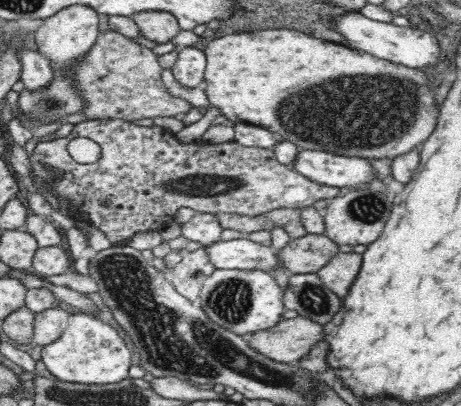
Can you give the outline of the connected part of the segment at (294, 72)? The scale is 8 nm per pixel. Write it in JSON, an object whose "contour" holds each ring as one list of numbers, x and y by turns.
{"contour":[[264,29,264,31,252,31,250,33,230,34,224,37,214,38,205,49,207,57,205,69,205,94,209,102,214,107,220,109,221,114,230,121,243,121,244,123,259,125,264,129,269,129,272,134,277,135,279,140,286,140,295,143,299,149,314,149,316,151,325,151,335,153,336,155,346,157,360,157,364,159,382,159,393,160,395,157,411,152,414,148,420,147,430,137,435,130,439,116,440,105,435,102,435,89,431,87,434,77,427,78,424,70,414,70,412,67,406,67,400,63,394,63,374,57,370,53,351,48,348,45,334,43,332,41,320,41,316,37,298,33,298,31,288,31,288,29]]}

